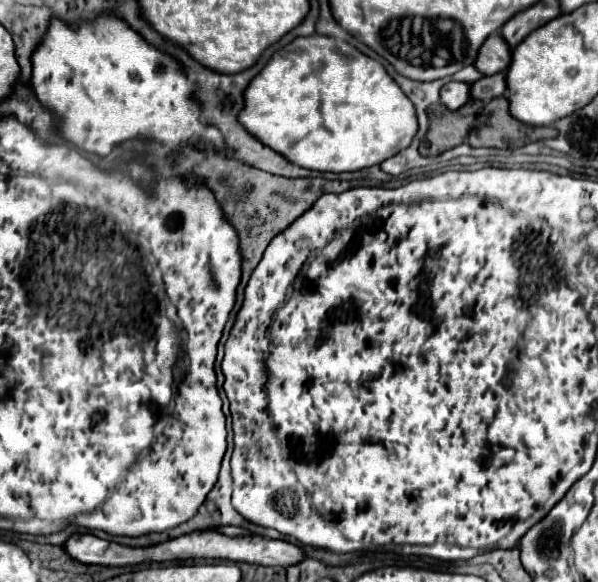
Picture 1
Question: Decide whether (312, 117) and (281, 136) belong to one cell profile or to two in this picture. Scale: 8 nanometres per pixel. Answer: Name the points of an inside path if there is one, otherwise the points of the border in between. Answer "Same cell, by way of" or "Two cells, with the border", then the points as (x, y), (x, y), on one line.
Same cell, by way of (294, 127), (280, 133)

